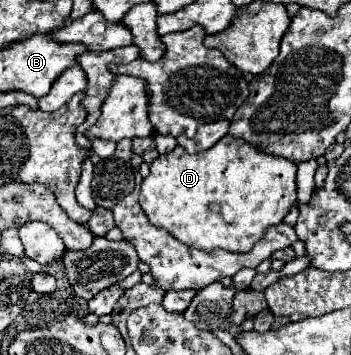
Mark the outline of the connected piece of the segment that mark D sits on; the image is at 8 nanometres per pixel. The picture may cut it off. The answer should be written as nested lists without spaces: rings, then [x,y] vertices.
[[[226,134],[212,148],[196,154],[188,154],[182,146],[176,146],[170,154],[158,156],[150,164],[150,176],[144,178],[140,190],[140,206],[148,220],[178,236],[184,244],[194,244],[206,252],[222,248],[228,252],[248,252],[266,228],[280,224],[296,200],[296,164],[274,154],[266,154],[242,138]]]

